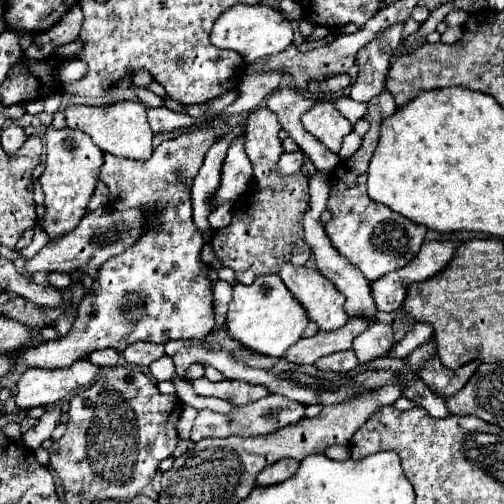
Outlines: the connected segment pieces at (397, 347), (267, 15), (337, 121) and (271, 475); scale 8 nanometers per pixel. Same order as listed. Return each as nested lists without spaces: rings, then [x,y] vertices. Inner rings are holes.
[[[412,322],[406,336],[400,342],[396,342],[390,352],[386,352],[386,358],[402,358],[402,354],[408,354],[410,350],[425,344],[433,335],[433,327],[428,322],[426,324],[424,322]]]
[[[238,4],[238,6],[228,8],[224,14],[220,14],[220,18],[214,22],[210,40],[214,46],[234,50],[246,62],[254,62],[258,58],[268,58],[272,54],[284,52],[294,40],[294,30],[292,30],[290,20],[286,20],[278,10],[274,10],[270,6]]]
[[[328,102],[318,104],[302,114],[302,126],[334,154],[340,152],[342,138],[352,132],[352,124]]]
[[[284,458],[284,460],[278,460],[276,464],[272,464],[272,466],[268,466],[266,470],[262,470],[260,474],[258,474],[258,484],[262,484],[262,486],[270,486],[270,484],[278,484],[278,482],[284,482],[286,478],[290,478],[290,476],[294,476],[296,474],[296,470],[298,470],[298,466],[300,466],[300,462],[298,460],[292,460],[292,458]]]

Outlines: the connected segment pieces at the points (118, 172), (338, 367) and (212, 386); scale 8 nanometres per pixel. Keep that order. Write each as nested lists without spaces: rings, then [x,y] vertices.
[[[192,128],[178,138],[166,140],[154,148],[148,160],[130,160],[118,158],[112,154],[104,154],[104,164],[100,168],[98,180],[108,186],[108,204],[106,208],[112,212],[126,212],[132,208],[144,210],[148,220],[146,232],[122,254],[110,258],[106,264],[98,268],[98,274],[92,282],[92,288],[84,294],[84,300],[78,308],[78,318],[72,330],[62,336],[60,340],[46,342],[34,348],[24,350],[18,358],[24,358],[26,366],[34,368],[66,368],[70,362],[100,350],[100,348],[114,348],[122,352],[128,344],[144,340],[166,344],[170,340],[182,338],[204,338],[214,328],[214,306],[212,306],[212,280],[208,276],[208,268],[200,258],[200,250],[204,246],[202,234],[198,234],[190,208],[190,186],[194,176],[198,174],[206,152],[216,142],[214,128]]]
[[[342,350],[334,352],[330,356],[320,358],[314,366],[321,371],[349,372],[359,365],[354,350]]]
[[[208,378],[192,380],[192,386],[196,394],[200,396],[214,396],[214,398],[224,398],[232,402],[234,406],[246,406],[256,402],[258,398],[264,398],[270,394],[264,386],[254,386],[248,382],[238,382],[238,380],[224,380],[224,382],[210,382]]]

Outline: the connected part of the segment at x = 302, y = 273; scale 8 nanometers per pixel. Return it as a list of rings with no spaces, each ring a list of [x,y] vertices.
[[[284,262],[280,268],[280,276],[288,290],[298,298],[298,302],[302,302],[308,318],[314,320],[320,330],[336,330],[346,324],[346,298],[318,270]]]

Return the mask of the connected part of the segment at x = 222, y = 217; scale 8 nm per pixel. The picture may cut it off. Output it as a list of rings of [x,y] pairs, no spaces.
[[[224,202],[224,204],[220,204],[218,208],[214,208],[212,210],[212,214],[210,214],[210,226],[214,228],[214,230],[218,230],[218,228],[222,228],[222,226],[228,226],[230,224],[230,218],[232,218],[232,202]]]

